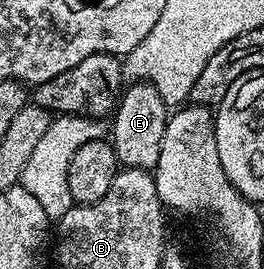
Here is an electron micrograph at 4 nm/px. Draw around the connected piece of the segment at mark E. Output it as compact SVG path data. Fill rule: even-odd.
M131 82L122 89L119 103L115 106L115 111L110 117L109 139L113 150L117 154L120 165L123 168L146 168L154 170L157 166L157 158L161 158L161 141L165 138L165 126L169 115L169 106L161 98L155 84L146 82Z

